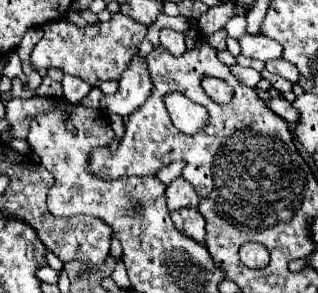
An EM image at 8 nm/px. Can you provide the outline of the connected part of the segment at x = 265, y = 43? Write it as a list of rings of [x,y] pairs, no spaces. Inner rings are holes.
[[[243,35],[239,39],[239,43],[241,43],[241,53],[245,57],[255,57],[259,61],[279,59],[281,51],[283,51],[283,47],[277,41],[265,37],[265,35]]]

